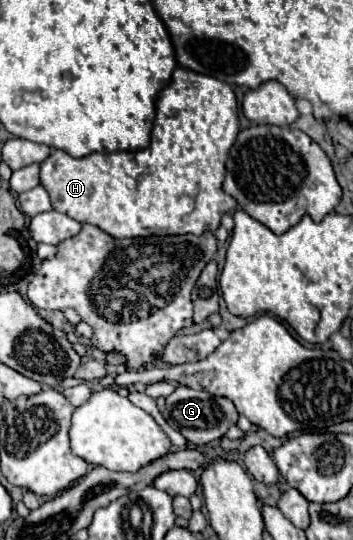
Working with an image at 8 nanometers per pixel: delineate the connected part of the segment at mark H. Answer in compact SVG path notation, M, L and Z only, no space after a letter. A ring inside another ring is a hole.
M176 68L174 74L172 74L172 80L170 84L158 94L158 100L156 100L156 120L154 120L154 128L152 128L152 142L148 148L140 150L140 152L114 152L114 154L88 154L84 158L72 158L68 152L64 150L54 150L44 162L42 162L42 170L40 170L40 180L42 180L42 186L48 190L50 194L50 200L52 200L52 206L54 210L58 212L64 212L68 214L70 218L82 222L82 224L94 224L98 228L102 228L106 234L114 236L114 238L134 238L134 236L172 236L172 234L196 234L200 236L202 232L210 230L214 232L218 226L220 226L220 218L228 212L234 212L236 210L236 200L226 194L222 190L222 182L224 182L224 176L226 176L226 160L228 160L228 152L236 140L240 132L240 120L238 120L238 102L236 102L236 96L234 96L234 90L226 84L226 82L220 82L212 76L206 76L206 74L196 74L188 68Z

